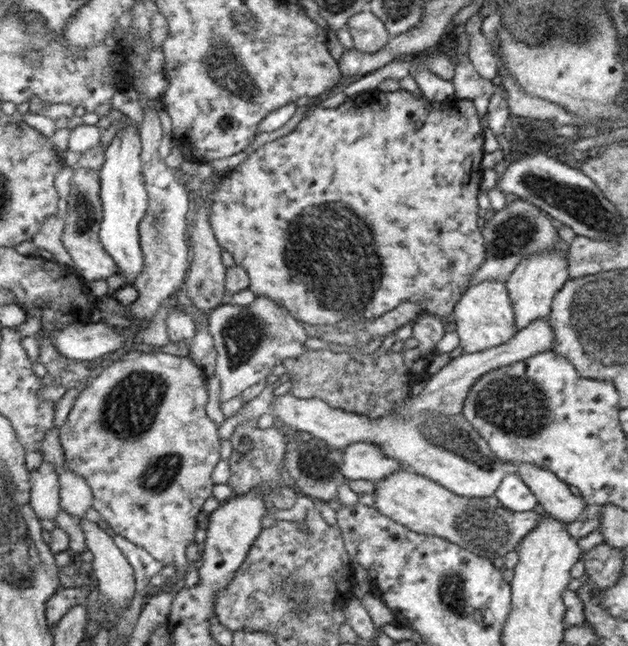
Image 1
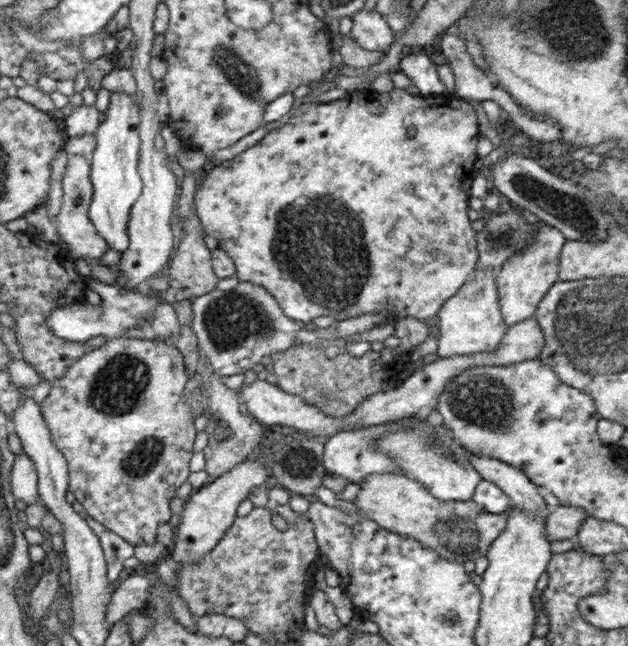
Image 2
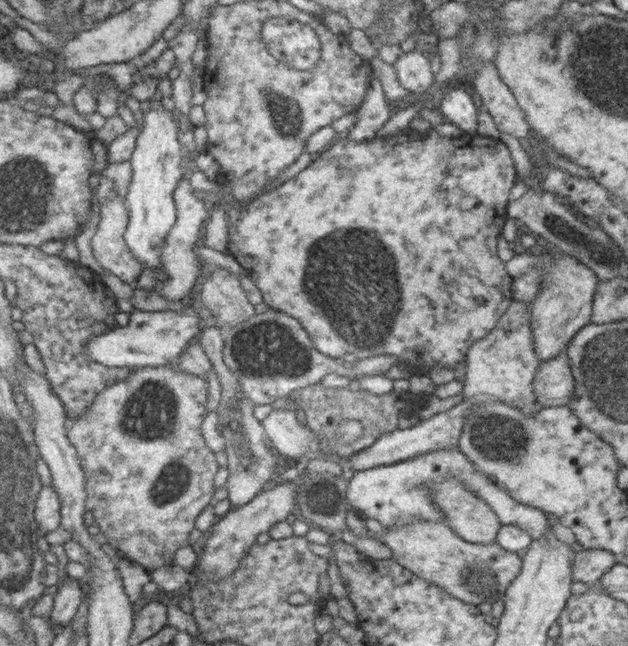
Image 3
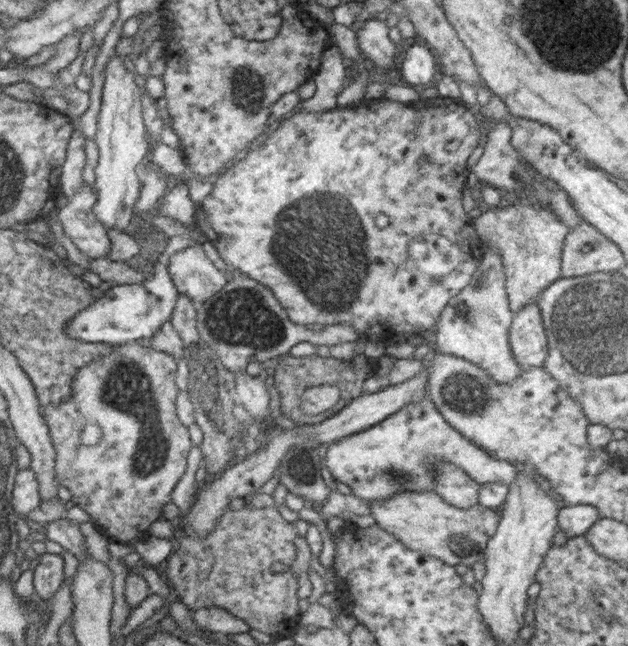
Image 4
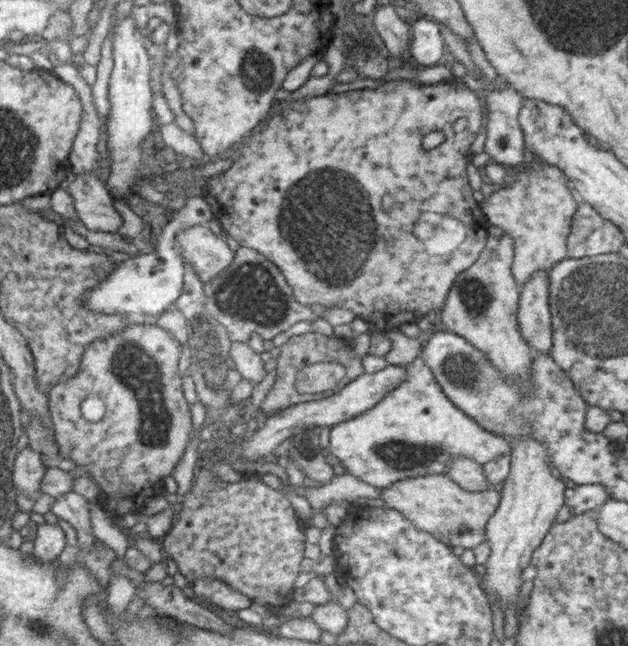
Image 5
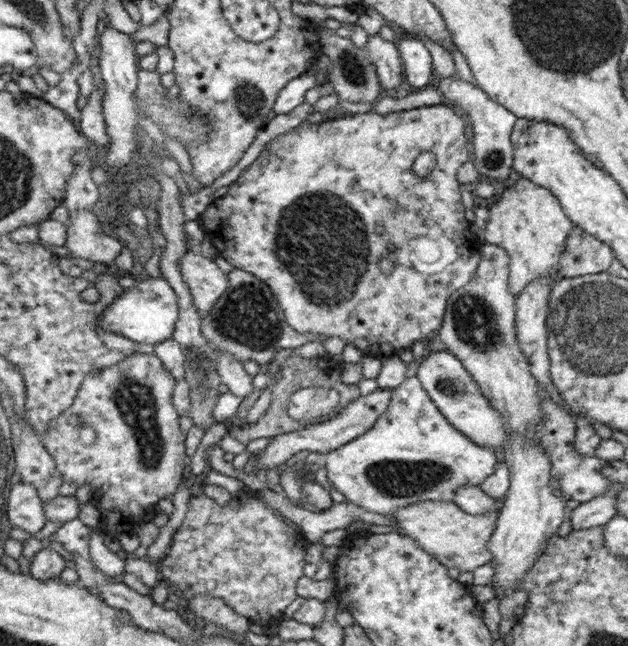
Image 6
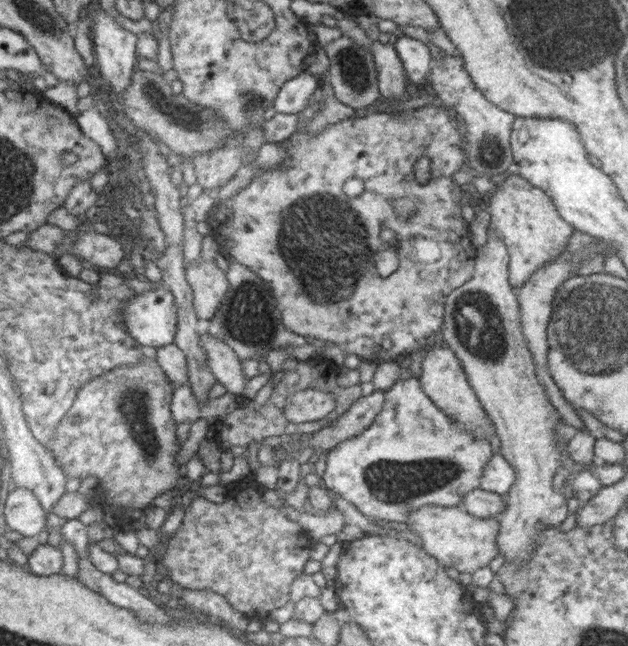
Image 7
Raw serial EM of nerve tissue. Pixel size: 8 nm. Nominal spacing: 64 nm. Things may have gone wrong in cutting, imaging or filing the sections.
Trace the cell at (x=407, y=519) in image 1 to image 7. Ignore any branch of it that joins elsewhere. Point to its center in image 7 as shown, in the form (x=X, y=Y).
(x=457, y=541)

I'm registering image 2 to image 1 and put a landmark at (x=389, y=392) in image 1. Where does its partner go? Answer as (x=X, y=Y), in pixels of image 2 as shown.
(x=370, y=388)

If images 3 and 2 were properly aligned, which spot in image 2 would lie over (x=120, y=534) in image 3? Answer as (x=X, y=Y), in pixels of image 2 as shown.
(x=99, y=509)

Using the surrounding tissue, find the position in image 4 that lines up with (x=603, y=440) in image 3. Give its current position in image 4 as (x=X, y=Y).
(x=577, y=395)

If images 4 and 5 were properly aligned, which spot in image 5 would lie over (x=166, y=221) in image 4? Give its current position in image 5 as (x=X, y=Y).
(x=173, y=196)

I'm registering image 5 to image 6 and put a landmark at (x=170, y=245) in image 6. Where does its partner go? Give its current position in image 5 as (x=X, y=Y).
(x=176, y=220)

